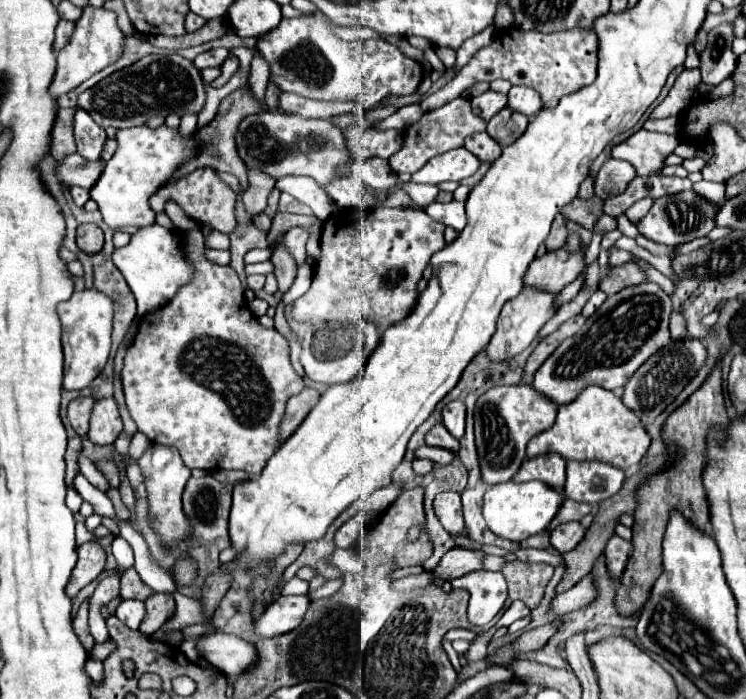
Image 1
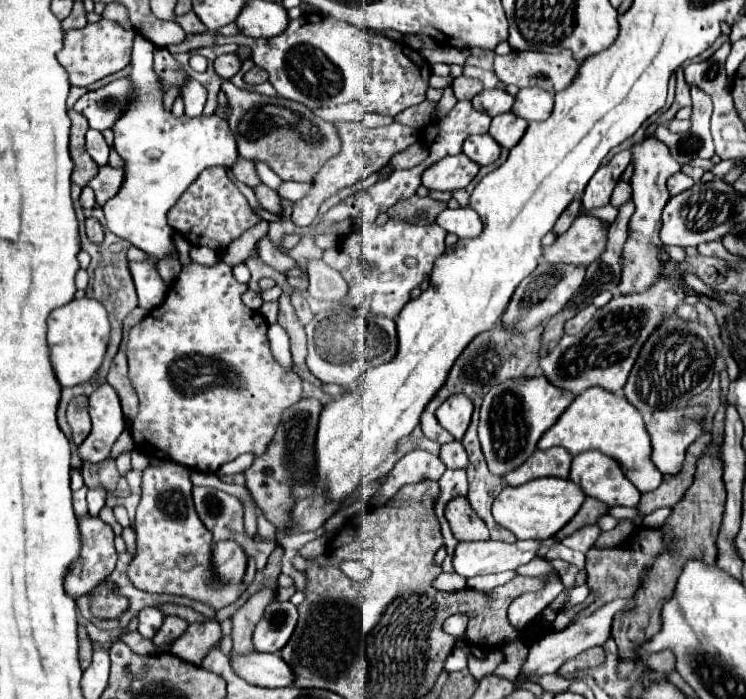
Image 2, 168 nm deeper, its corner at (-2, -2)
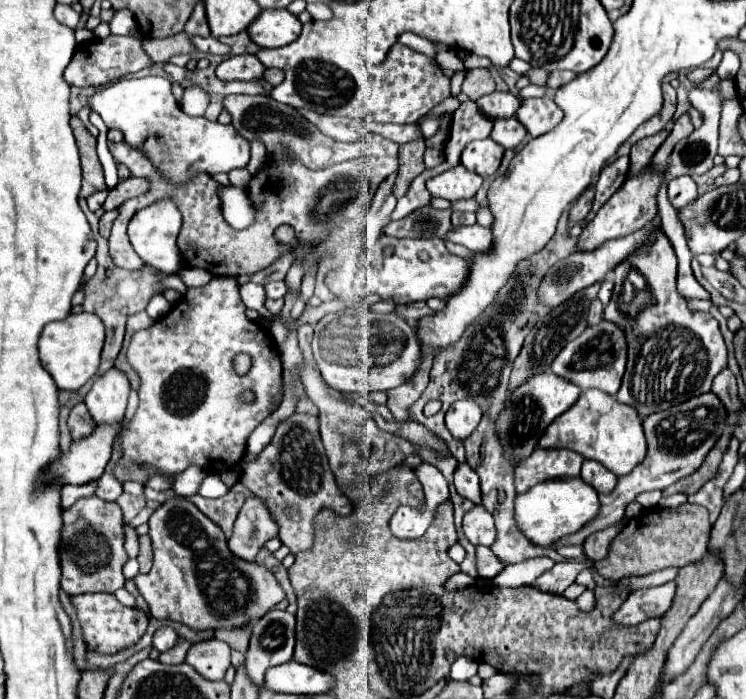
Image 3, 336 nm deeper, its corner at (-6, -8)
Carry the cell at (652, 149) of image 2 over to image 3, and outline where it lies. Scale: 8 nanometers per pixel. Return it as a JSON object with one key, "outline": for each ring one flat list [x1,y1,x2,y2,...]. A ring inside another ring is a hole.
{"outline":[[657,231,651,249,631,255,615,267,615,289,603,319,623,327,627,335,627,369,617,399,637,409,641,417,667,411,695,395,711,391,713,377,727,367,727,347,711,313,691,311,677,293,677,257,663,231],[637,271,645,285,633,285,633,299,625,299,629,273]]}

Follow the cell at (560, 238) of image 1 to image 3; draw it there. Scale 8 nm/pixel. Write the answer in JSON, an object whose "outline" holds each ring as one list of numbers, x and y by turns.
{"outline":[[595,185,589,187,571,207,571,223,579,223,587,217,587,213,591,211,591,203,593,203,593,195,595,195]]}

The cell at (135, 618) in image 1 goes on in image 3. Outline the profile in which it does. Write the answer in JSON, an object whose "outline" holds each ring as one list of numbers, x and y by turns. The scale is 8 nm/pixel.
{"outline":[[161,627,161,629,157,629,157,633,153,637,153,647,163,653,163,651,169,651,171,647,175,647,177,641,179,641,179,635,175,633,175,629]]}

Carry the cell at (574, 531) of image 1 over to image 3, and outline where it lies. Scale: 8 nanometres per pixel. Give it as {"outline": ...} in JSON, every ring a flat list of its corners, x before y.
{"outline":[[623,517,619,523,613,523,611,527,605,527,603,531,595,531,595,533,591,533,591,535,585,539,585,543,583,543,583,547,585,547,585,555,587,555,589,559,593,559,593,561,605,559,607,553,609,553,609,545,611,545,611,541,613,541,615,535,623,529,623,525,625,525,625,517]]}

